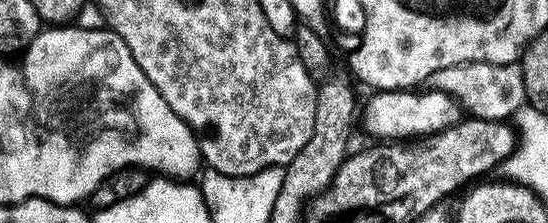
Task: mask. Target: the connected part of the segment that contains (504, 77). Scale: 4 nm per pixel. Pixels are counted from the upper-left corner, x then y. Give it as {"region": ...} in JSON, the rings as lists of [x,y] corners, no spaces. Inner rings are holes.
{"region":[[[469,62],[454,64],[437,70],[425,82],[428,89],[451,96],[464,113],[476,120],[502,120],[512,117],[525,102],[527,91],[523,85],[523,70],[518,63],[486,64]]]}

